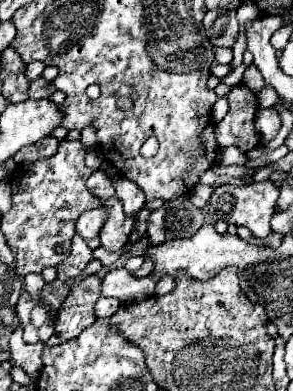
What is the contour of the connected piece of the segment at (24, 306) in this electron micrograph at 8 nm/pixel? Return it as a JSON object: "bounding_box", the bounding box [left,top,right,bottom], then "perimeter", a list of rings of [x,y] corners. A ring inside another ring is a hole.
{"bounding_box":[17,292,35,324],"perimeter":[[[27,292],[21,294],[19,302],[17,302],[17,310],[19,310],[19,318],[21,318],[21,324],[29,324],[29,316],[31,316],[31,308],[35,306],[35,302],[29,298]]]}

